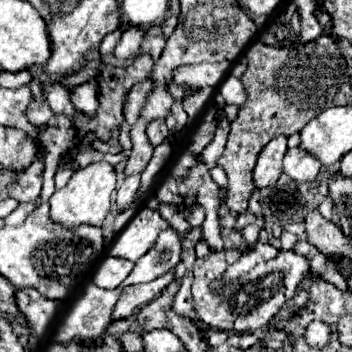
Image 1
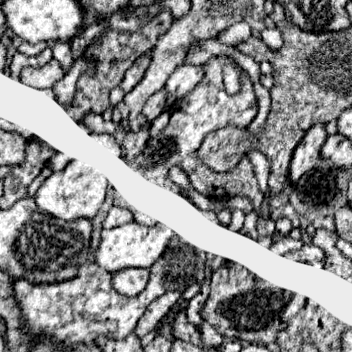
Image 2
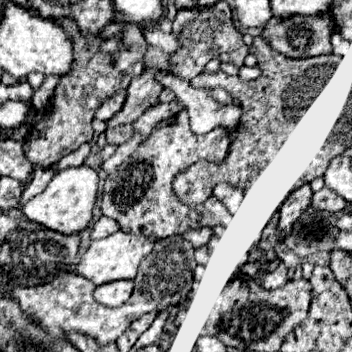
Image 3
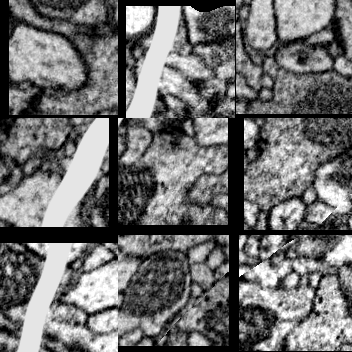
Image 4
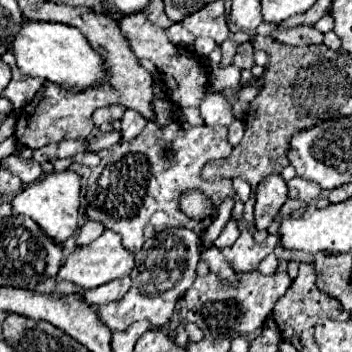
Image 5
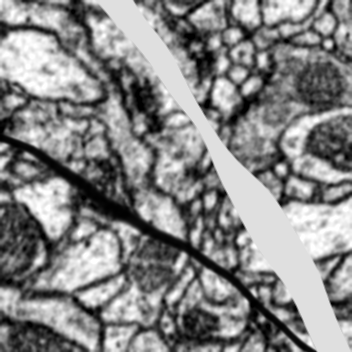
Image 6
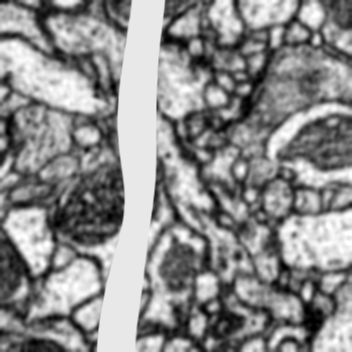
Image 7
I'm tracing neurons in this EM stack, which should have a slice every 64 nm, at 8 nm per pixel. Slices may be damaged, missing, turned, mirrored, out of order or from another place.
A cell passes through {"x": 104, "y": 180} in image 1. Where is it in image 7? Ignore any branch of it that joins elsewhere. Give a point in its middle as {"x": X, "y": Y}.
{"x": 27, "y": 228}

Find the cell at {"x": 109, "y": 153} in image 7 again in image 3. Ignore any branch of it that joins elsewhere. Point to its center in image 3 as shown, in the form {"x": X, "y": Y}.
{"x": 144, "y": 201}

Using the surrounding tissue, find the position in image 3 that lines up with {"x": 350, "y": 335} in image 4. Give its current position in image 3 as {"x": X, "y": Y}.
{"x": 344, "y": 330}

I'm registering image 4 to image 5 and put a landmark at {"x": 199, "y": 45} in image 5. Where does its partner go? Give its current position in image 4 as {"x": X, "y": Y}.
{"x": 221, "y": 79}

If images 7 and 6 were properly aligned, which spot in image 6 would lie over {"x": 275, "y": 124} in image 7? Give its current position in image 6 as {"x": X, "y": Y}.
{"x": 283, "y": 124}

